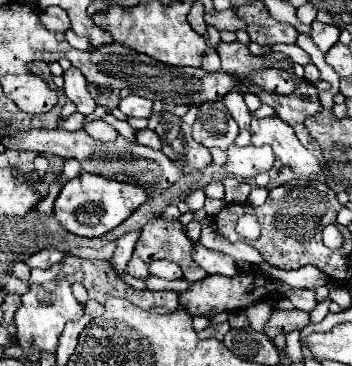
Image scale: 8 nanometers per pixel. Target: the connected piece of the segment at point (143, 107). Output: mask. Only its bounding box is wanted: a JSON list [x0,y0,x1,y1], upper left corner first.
[120,95,152,117]

